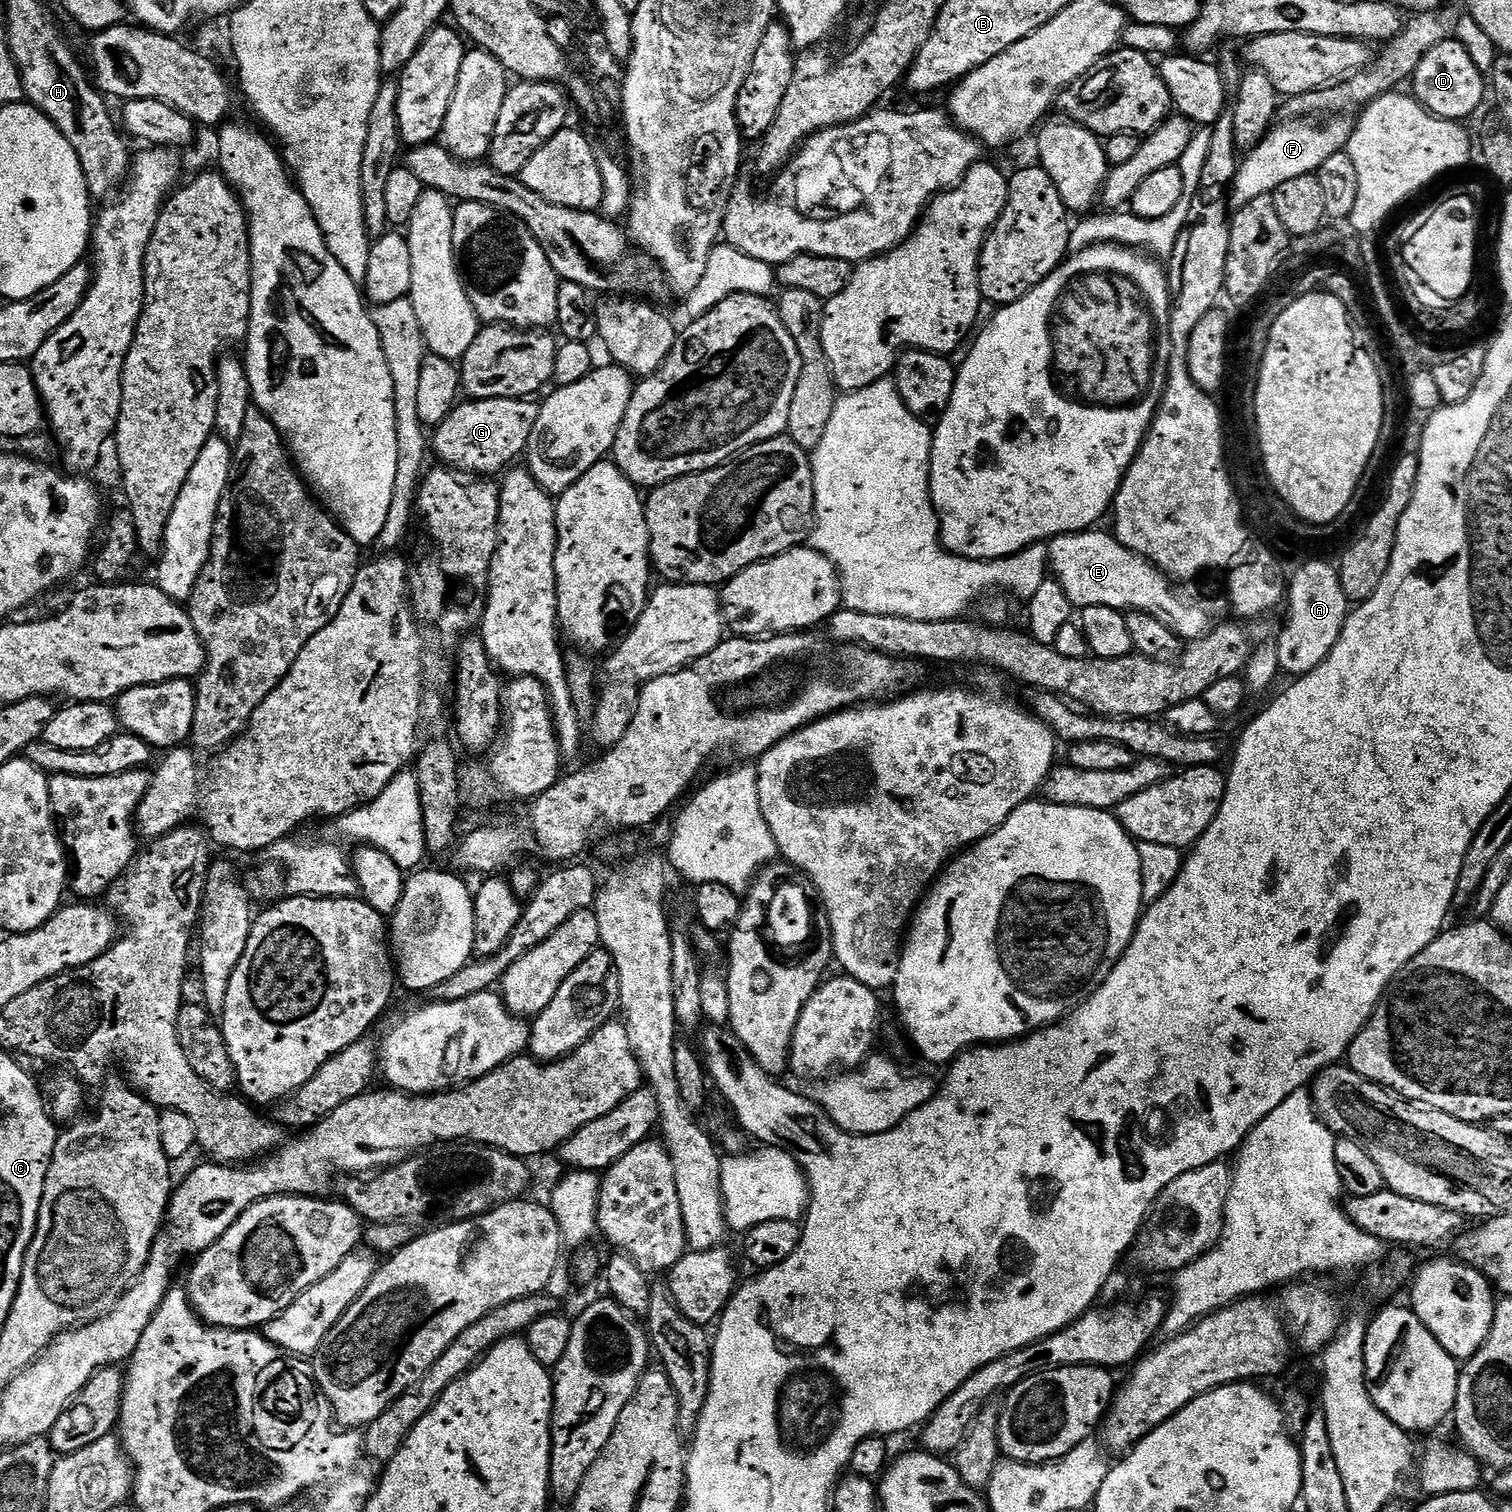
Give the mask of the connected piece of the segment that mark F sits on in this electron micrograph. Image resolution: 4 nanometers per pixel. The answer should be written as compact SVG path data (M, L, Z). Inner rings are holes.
M1332 114L1323 121L1320 129L1316 129L1311 119L1285 120L1277 123L1265 136L1264 141L1247 153L1239 161L1236 179L1230 187L1230 204L1233 209L1246 206L1246 202L1254 202L1254 198L1262 198L1278 190L1282 182L1290 182L1290 178L1302 178L1317 172L1326 162L1326 158L1345 151L1350 142L1353 117L1348 114Z

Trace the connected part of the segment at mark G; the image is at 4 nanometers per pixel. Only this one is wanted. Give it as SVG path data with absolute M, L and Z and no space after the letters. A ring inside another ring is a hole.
M532 398L465 399L457 403L442 423L435 425L433 432L436 433L430 436L431 451L440 459L437 461L441 465L457 473L475 474L480 478L495 477L495 472L503 473L513 463L511 460L515 456L525 455L539 413L540 404Z

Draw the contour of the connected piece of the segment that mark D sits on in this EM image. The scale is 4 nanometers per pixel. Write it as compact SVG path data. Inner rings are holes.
M1449 38L1438 42L1438 46L1428 51L1422 62L1418 62L1418 70L1414 70L1410 81L1410 92L1431 116L1460 122L1465 119L1463 116L1472 116L1479 110L1484 92L1486 96L1486 76L1478 70L1478 66L1474 66L1462 42Z

